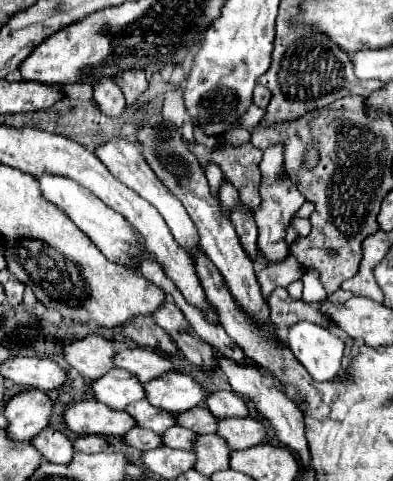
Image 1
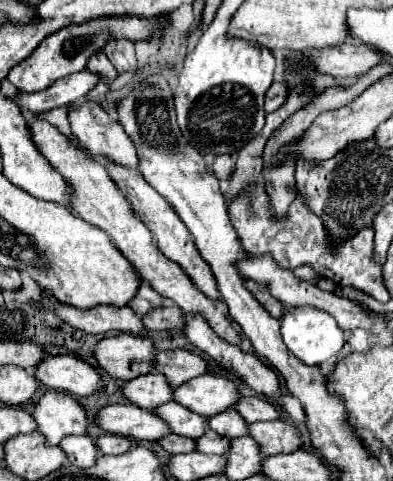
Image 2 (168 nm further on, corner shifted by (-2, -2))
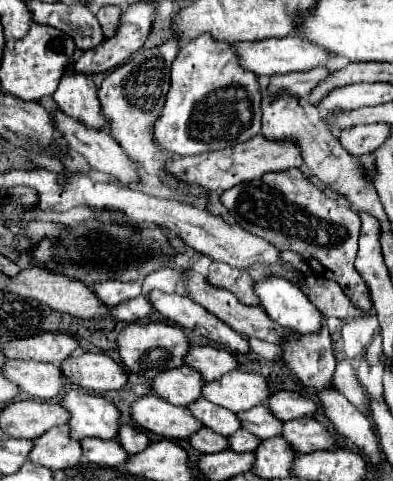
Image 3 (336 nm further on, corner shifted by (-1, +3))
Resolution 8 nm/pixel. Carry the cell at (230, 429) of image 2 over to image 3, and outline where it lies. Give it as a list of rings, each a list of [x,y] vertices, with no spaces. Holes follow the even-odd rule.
[[[258,405],[248,411],[240,411],[240,413],[236,413],[236,417],[240,419],[240,423],[246,431],[254,433],[260,439],[276,437],[282,431],[282,421],[274,419],[274,415],[270,415],[266,405]]]

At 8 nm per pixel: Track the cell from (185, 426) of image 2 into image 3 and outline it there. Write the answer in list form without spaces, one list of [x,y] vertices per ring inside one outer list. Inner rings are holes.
[[[198,399],[196,403],[190,403],[186,409],[202,425],[206,425],[212,431],[218,431],[218,435],[230,435],[236,429],[240,429],[240,423],[232,411],[226,411],[224,407],[208,403],[206,399]]]

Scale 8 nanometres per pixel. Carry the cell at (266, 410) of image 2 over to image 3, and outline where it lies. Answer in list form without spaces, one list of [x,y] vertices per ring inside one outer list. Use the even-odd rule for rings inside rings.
[[[292,391],[272,393],[270,399],[268,399],[268,407],[270,407],[270,413],[274,417],[278,417],[280,421],[306,417],[306,415],[312,415],[318,409],[318,405],[314,401],[302,397],[300,393],[292,393]]]

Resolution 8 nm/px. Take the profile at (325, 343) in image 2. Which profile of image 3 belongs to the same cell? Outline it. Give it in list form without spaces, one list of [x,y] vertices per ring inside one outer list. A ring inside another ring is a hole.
[[[264,277],[254,283],[262,307],[274,323],[300,335],[314,335],[322,329],[324,315],[288,279]]]

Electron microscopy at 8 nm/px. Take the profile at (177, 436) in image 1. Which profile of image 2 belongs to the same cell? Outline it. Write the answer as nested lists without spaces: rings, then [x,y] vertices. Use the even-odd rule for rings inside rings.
[[[207,430],[205,436],[197,438],[197,450],[203,454],[227,454],[231,452],[231,440],[219,436],[215,430]]]

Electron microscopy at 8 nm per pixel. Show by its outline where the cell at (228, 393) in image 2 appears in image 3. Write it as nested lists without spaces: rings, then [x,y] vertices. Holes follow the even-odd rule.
[[[230,371],[220,379],[204,383],[202,387],[202,397],[234,413],[266,403],[270,393],[272,391],[260,375],[246,371]]]

